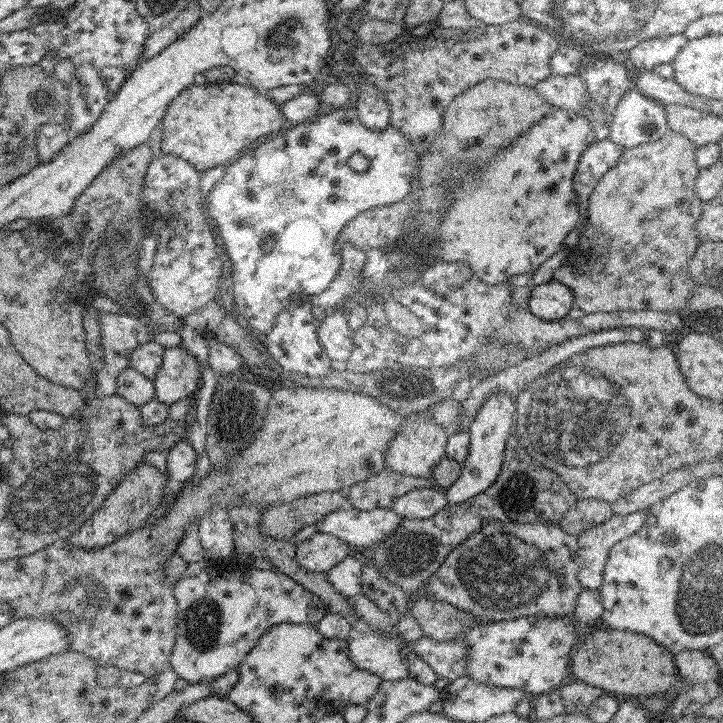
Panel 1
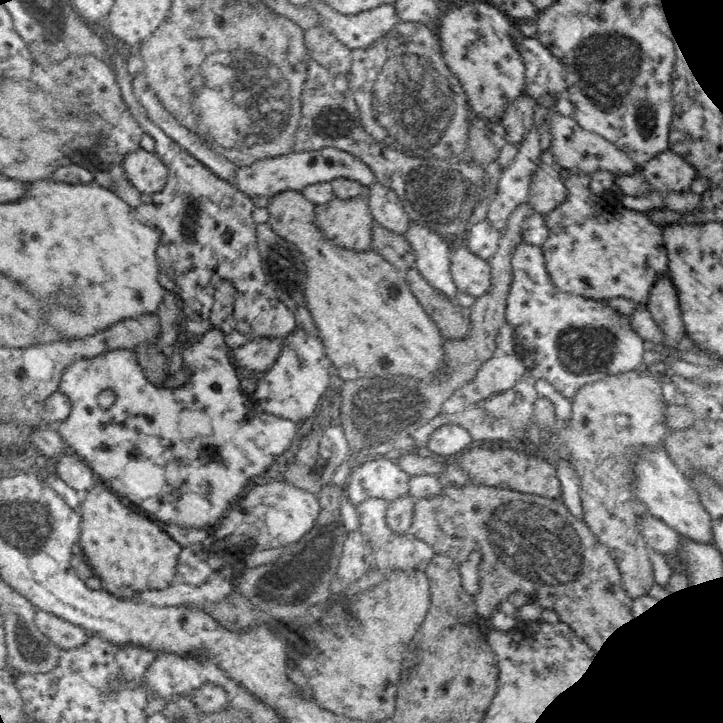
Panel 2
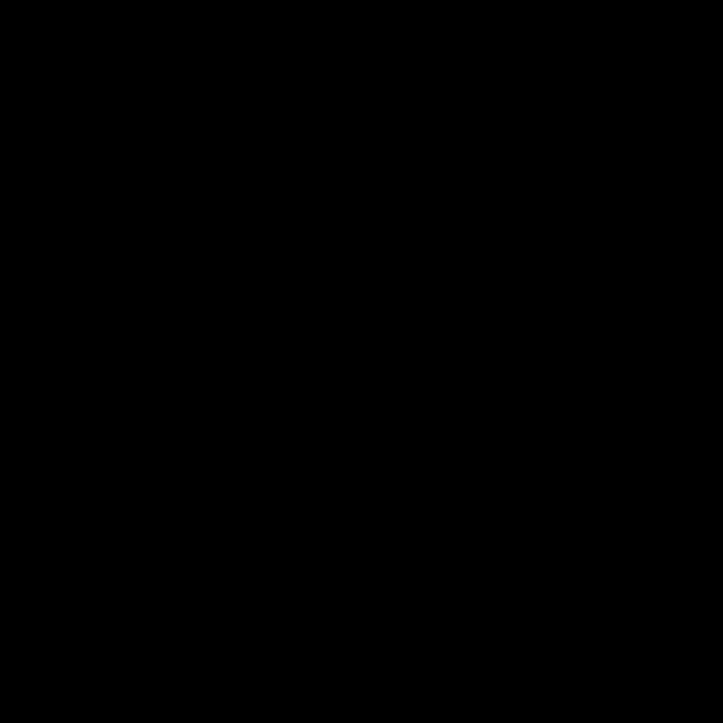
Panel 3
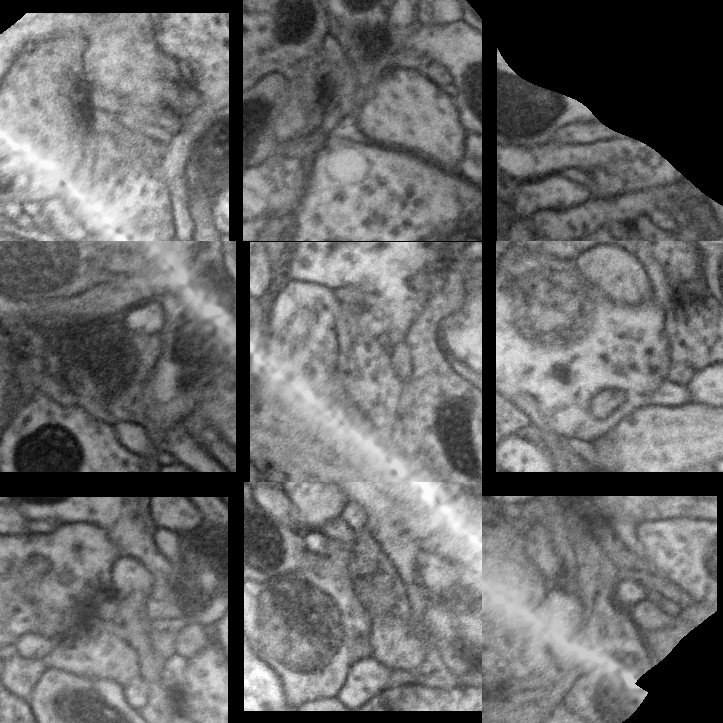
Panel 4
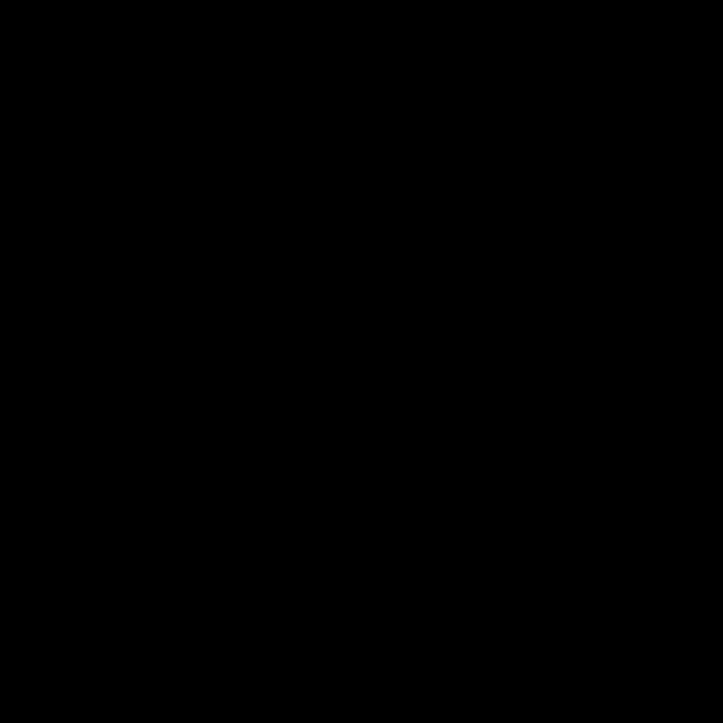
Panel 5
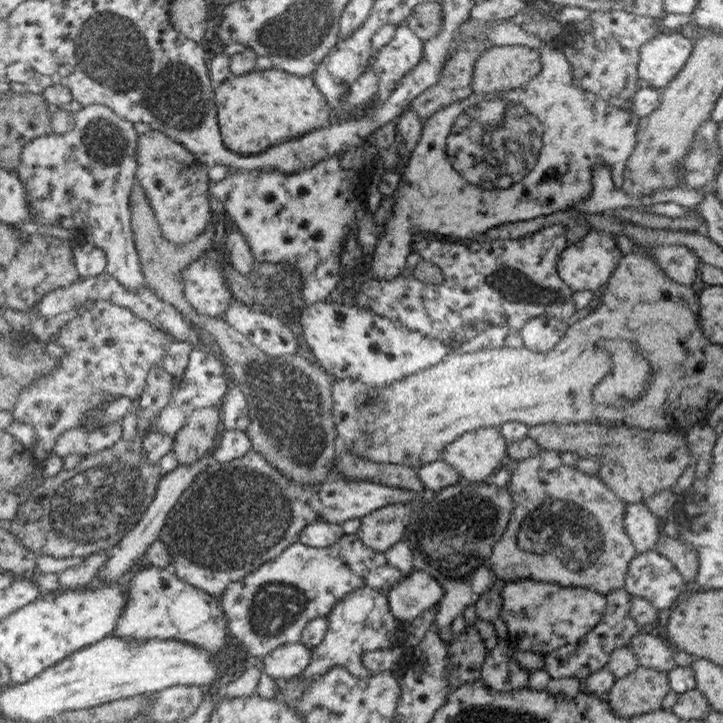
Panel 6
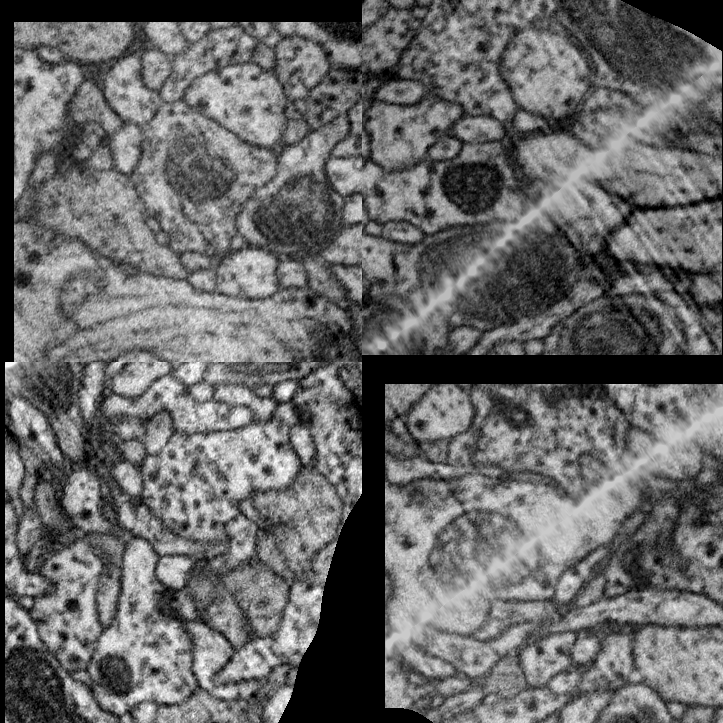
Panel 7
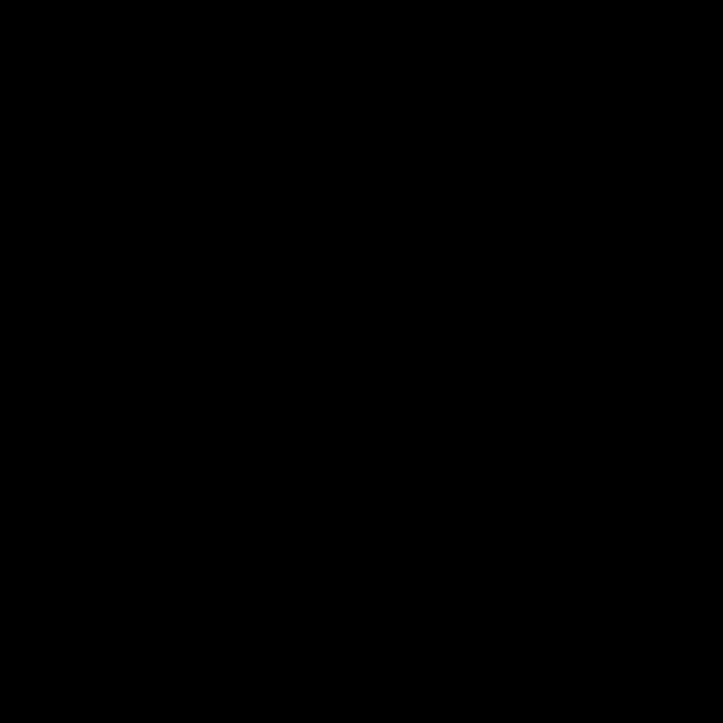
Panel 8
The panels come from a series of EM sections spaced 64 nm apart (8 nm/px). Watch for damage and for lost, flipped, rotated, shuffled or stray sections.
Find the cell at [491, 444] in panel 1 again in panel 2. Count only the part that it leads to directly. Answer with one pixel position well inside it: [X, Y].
[266, 178]

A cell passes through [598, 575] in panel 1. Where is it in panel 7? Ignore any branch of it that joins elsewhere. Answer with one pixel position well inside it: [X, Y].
[126, 152]

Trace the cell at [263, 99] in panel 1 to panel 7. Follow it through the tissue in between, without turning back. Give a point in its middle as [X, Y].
[701, 667]

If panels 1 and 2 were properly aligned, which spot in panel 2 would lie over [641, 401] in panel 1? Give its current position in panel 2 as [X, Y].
[199, 47]

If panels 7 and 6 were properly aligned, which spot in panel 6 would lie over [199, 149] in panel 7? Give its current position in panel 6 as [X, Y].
[567, 553]

